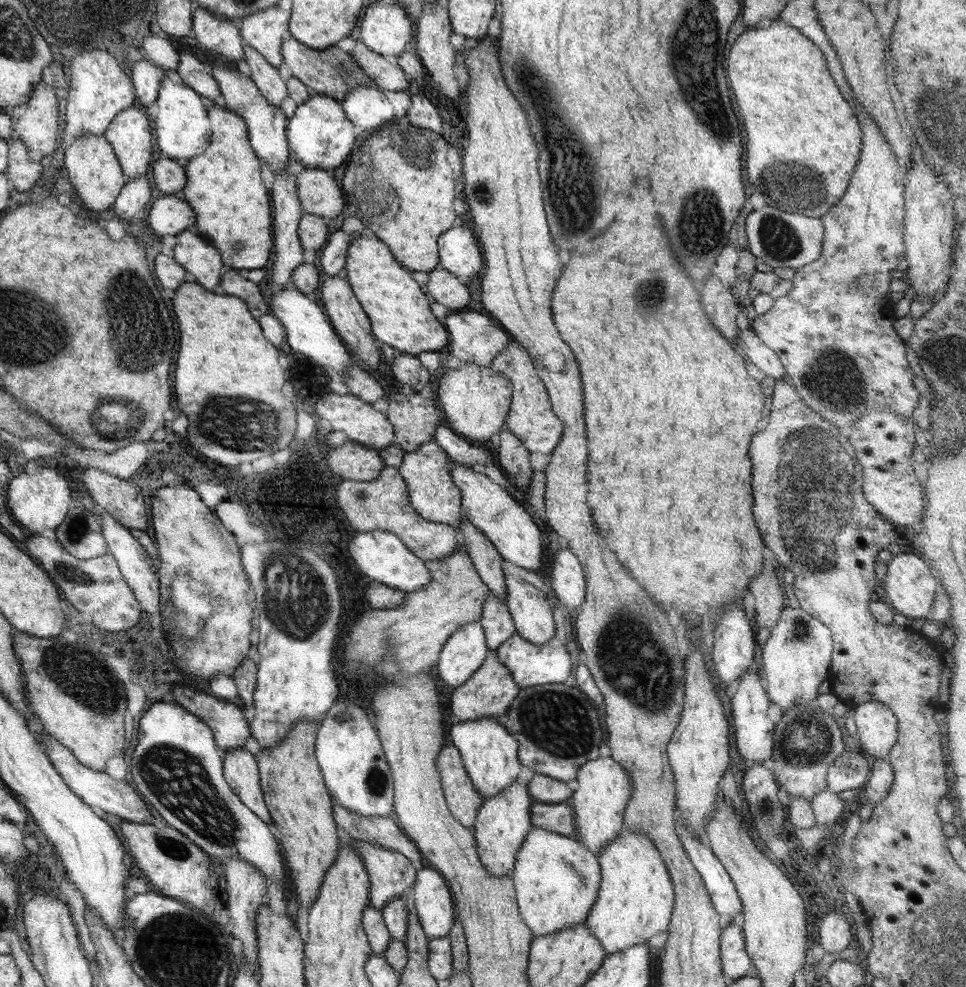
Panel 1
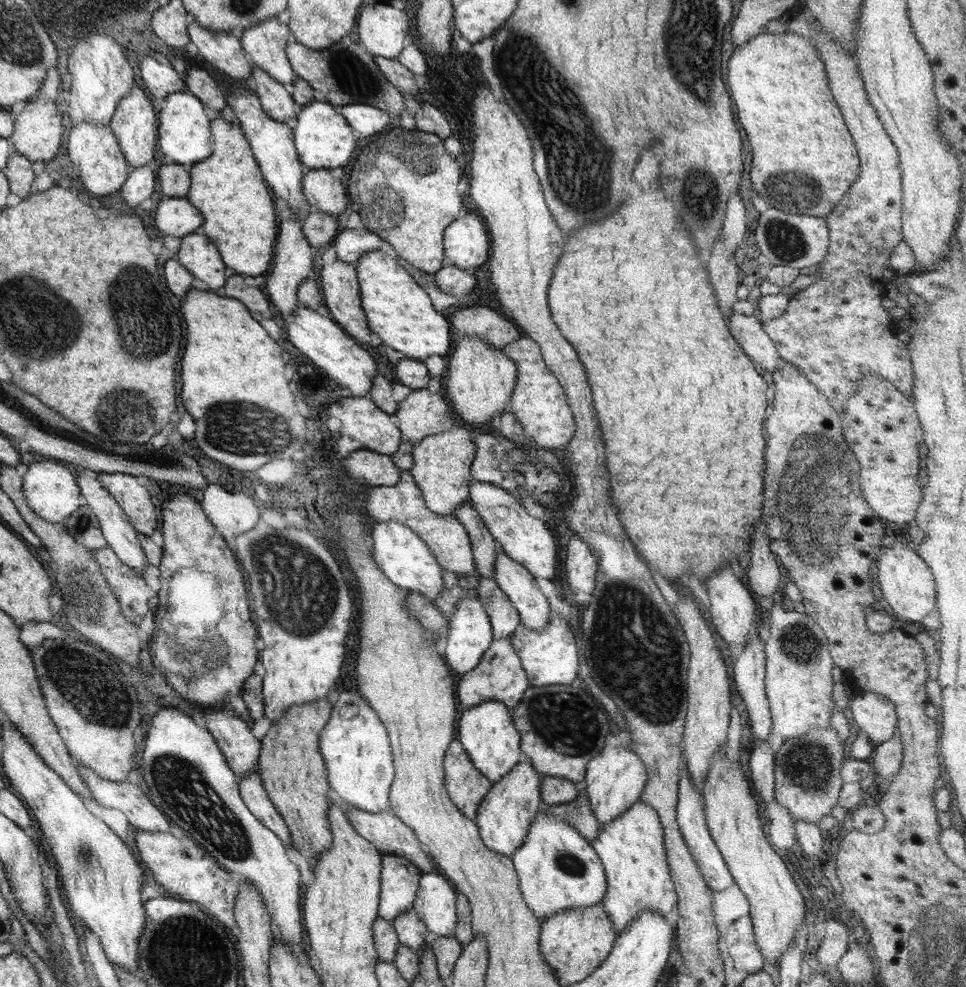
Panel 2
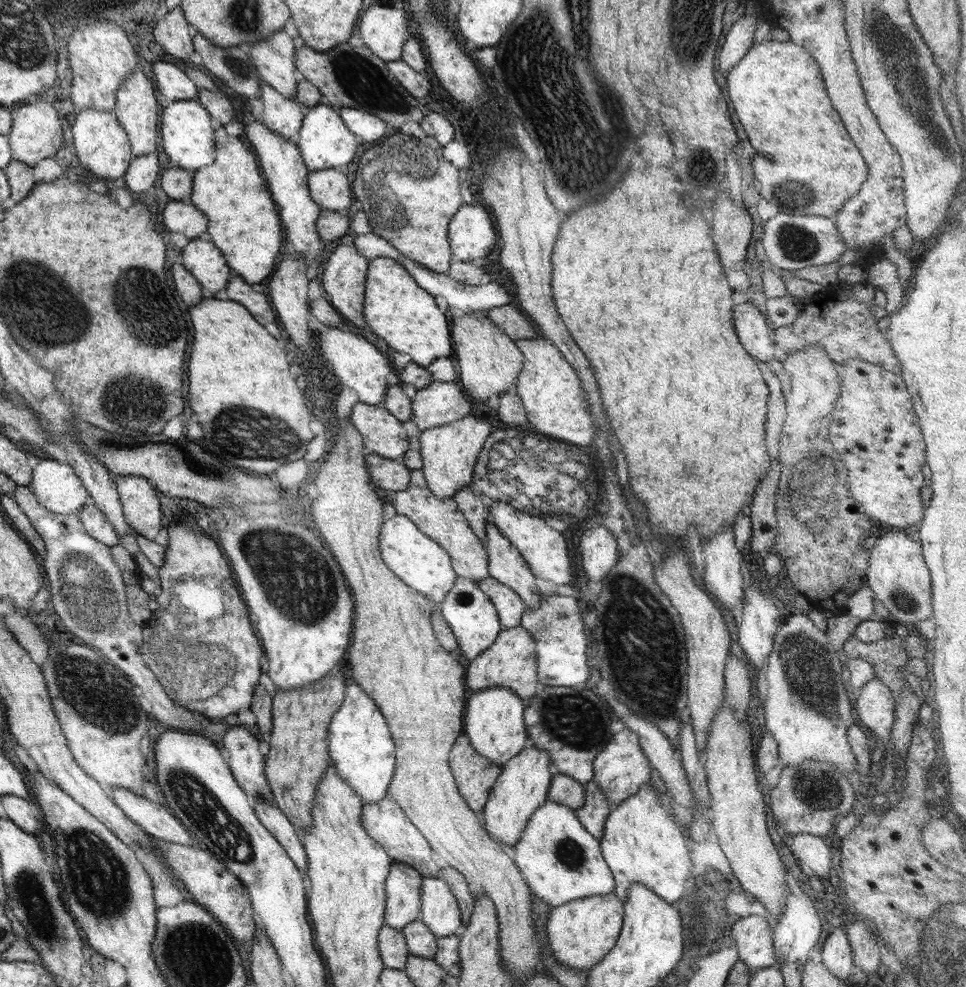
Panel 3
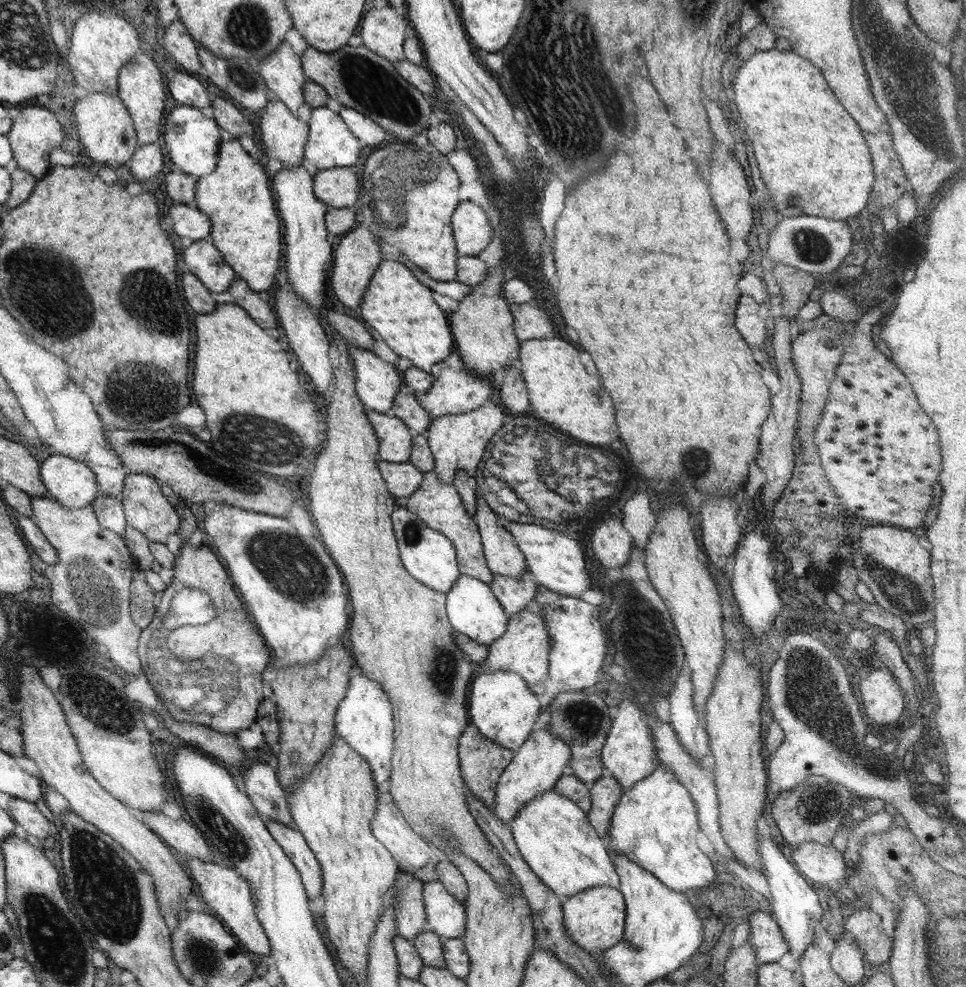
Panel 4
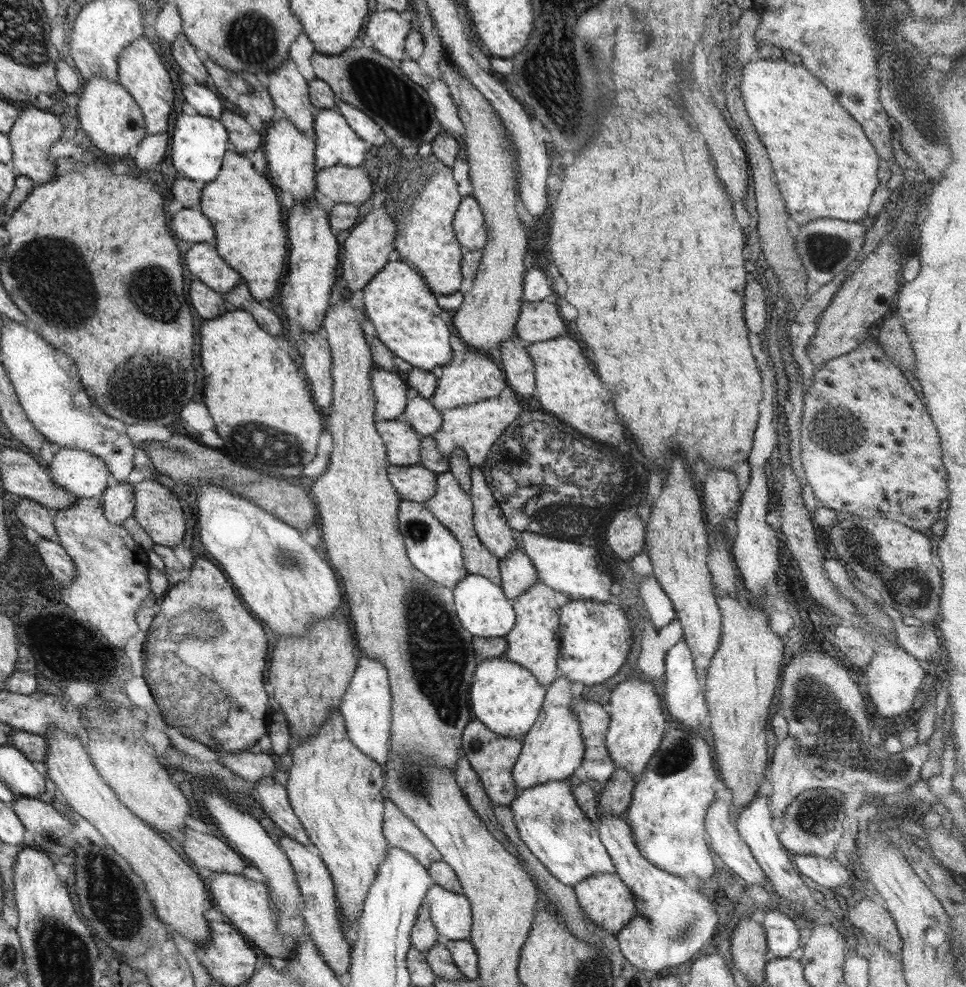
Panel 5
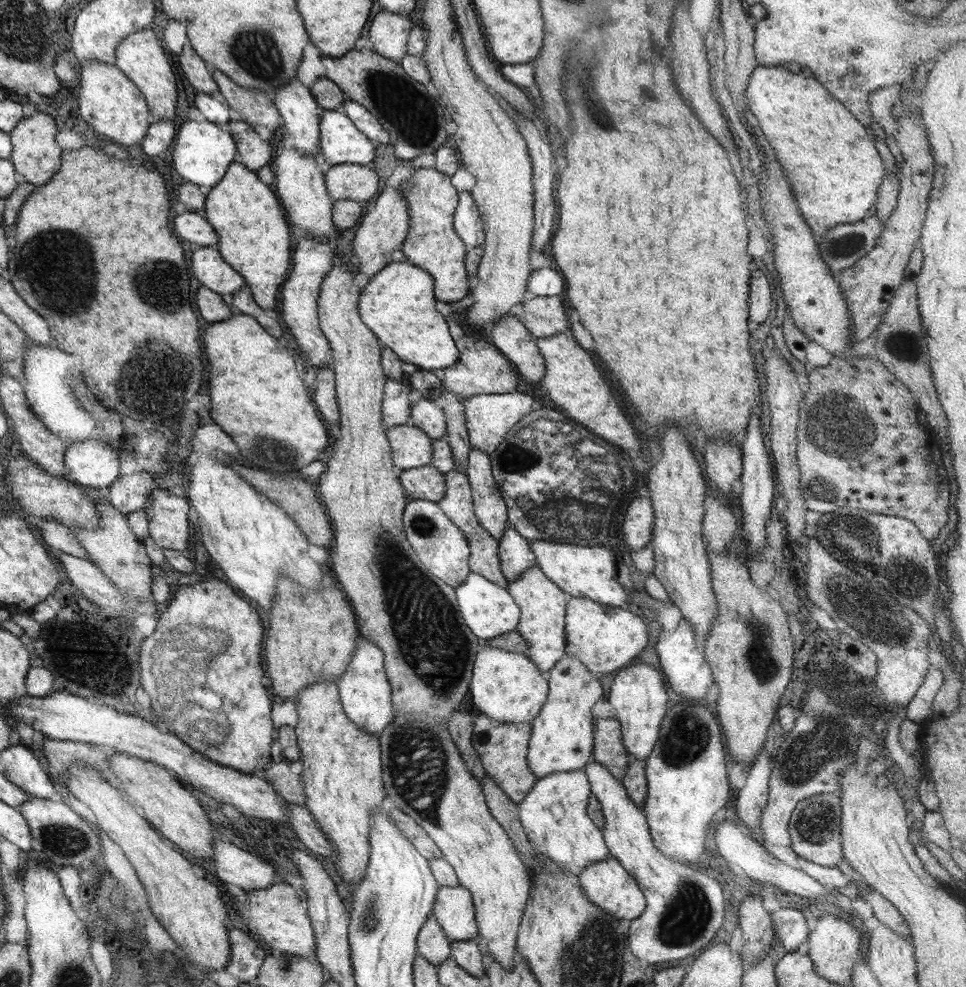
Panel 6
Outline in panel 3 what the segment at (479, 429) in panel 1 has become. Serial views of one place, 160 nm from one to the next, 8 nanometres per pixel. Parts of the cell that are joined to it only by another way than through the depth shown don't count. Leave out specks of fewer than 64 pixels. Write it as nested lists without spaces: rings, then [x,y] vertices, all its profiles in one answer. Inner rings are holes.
[[[486,311],[466,313],[462,318],[451,318],[449,322],[457,366],[458,383],[463,391],[476,402],[488,401],[490,396],[512,392],[523,367],[522,352],[500,327],[488,319]]]

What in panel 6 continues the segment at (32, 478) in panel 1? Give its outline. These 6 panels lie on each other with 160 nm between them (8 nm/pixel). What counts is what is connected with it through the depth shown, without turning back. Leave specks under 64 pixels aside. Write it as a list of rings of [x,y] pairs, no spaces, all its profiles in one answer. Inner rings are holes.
[[[98,439],[74,442],[66,448],[68,480],[81,488],[107,488],[120,476],[118,451]]]

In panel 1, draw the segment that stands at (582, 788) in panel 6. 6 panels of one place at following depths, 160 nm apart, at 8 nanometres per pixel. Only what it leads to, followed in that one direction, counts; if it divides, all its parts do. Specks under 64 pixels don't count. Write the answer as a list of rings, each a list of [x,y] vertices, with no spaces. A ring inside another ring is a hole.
[[[534,826],[516,853],[511,877],[522,920],[536,938],[585,922],[596,902],[601,868],[597,856],[582,843]]]

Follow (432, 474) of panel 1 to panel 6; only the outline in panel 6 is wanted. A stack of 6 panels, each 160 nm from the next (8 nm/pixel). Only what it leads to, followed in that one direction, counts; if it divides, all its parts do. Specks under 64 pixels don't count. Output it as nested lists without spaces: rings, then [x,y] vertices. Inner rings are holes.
[[[514,391],[514,394],[477,394],[465,398],[463,403],[471,448],[492,455],[499,448],[506,434],[532,410],[534,398]]]

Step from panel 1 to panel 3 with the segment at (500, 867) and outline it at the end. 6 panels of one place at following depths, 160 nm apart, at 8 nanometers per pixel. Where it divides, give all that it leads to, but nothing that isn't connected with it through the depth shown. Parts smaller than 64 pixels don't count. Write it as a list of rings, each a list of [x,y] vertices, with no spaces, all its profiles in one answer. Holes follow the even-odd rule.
[[[534,745],[523,748],[502,767],[496,783],[492,786],[481,819],[486,833],[506,849],[512,849],[518,843],[531,815],[546,803],[553,778],[550,765],[551,760],[545,750],[538,750]]]

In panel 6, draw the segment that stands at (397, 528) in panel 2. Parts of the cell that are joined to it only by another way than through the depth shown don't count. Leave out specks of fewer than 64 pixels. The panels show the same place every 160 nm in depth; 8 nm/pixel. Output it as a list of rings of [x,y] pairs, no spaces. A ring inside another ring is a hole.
[[[411,499],[403,510],[403,527],[423,567],[435,577],[456,588],[471,573],[469,544],[464,533],[442,512],[437,502]]]

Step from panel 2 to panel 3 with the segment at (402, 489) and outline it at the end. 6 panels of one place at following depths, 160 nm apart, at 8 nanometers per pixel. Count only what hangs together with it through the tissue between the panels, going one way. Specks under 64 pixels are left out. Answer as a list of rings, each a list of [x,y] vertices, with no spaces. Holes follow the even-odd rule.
[[[421,470],[410,471],[410,484],[404,490],[395,492],[392,504],[398,514],[410,518],[426,536],[444,547],[444,550],[450,555],[452,569],[457,576],[474,582],[490,577],[488,553],[484,542],[474,534],[453,498],[438,498],[432,494]]]

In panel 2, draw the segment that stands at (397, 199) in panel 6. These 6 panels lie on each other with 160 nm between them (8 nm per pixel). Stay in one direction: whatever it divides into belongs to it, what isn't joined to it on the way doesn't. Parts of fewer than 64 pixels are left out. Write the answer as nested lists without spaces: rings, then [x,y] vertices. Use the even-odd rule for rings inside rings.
[[[336,259],[332,264],[323,266],[320,270],[320,289],[326,308],[334,317],[331,320],[334,320],[338,326],[346,331],[346,334],[349,334],[360,345],[370,349],[372,332],[368,328],[364,309],[362,309],[355,263],[340,262]]]

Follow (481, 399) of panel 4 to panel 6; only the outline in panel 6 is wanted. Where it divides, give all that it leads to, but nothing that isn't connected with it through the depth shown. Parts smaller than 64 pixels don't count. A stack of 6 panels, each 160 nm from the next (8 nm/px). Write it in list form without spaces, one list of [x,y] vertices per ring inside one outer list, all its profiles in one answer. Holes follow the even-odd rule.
[[[460,336],[455,345],[458,346],[459,360],[456,365],[444,369],[443,390],[468,398],[477,394],[510,394],[519,386],[520,376],[515,366],[493,344],[480,337]]]

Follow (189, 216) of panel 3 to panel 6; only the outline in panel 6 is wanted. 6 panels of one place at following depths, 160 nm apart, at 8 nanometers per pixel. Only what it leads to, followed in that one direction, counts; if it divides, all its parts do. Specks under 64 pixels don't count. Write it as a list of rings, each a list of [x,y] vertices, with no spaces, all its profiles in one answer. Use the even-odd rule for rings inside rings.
[[[186,212],[178,218],[172,220],[174,222],[174,230],[180,238],[192,242],[192,244],[200,244],[200,246],[218,246],[218,236],[214,232],[214,228],[206,222],[206,218],[194,214],[194,212]]]

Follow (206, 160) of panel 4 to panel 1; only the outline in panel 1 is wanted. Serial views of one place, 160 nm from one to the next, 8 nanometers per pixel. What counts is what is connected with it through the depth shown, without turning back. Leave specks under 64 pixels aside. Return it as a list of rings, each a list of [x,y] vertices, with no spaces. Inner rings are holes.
[[[173,74],[167,75],[160,81],[158,99],[152,112],[159,154],[162,154],[162,157],[174,158],[182,163],[182,160],[186,162],[205,153],[206,146],[210,144],[210,122],[202,96],[193,88]]]

